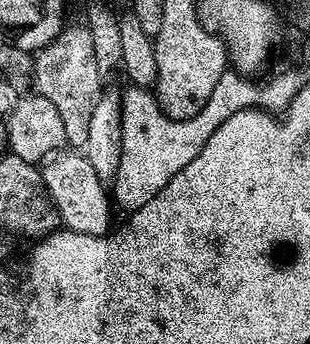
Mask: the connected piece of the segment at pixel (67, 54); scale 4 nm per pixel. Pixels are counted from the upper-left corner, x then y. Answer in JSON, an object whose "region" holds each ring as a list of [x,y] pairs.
{"region":[[[85,24],[63,28],[62,33],[52,43],[37,50],[33,58],[32,80],[37,96],[48,99],[56,106],[56,111],[64,122],[66,144],[70,147],[85,147],[88,143],[88,122],[92,120],[92,110],[104,92],[104,78],[96,65],[96,50],[92,44],[92,31]]]}

